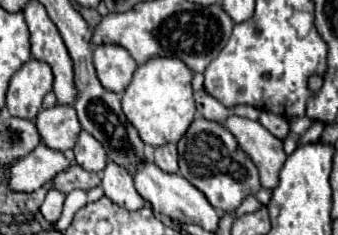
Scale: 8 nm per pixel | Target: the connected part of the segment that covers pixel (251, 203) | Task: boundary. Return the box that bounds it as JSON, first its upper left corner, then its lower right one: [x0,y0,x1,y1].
[235,195,261,217]

